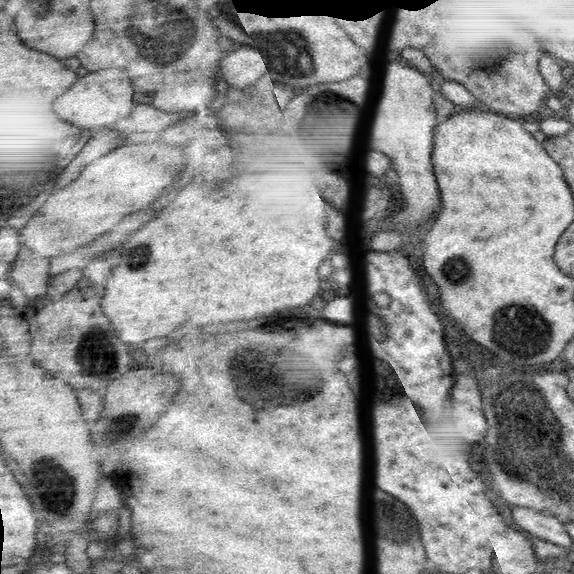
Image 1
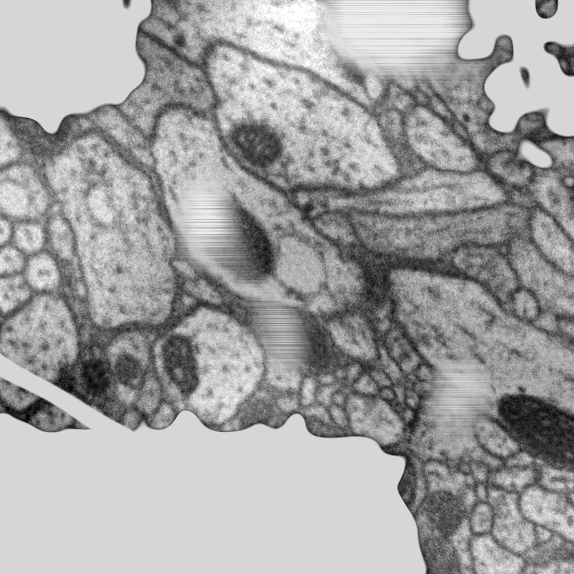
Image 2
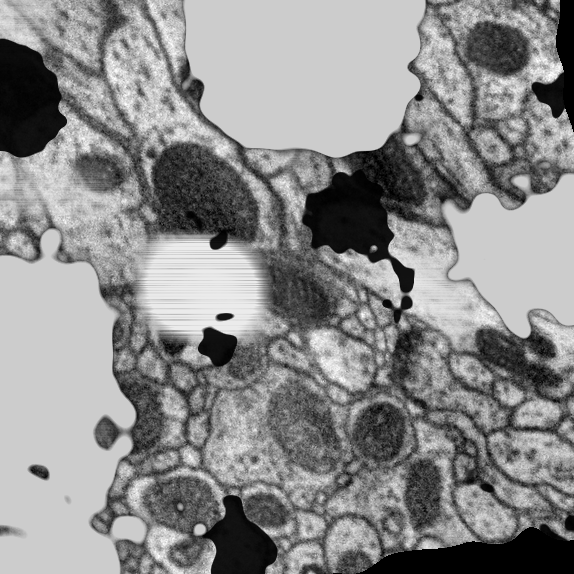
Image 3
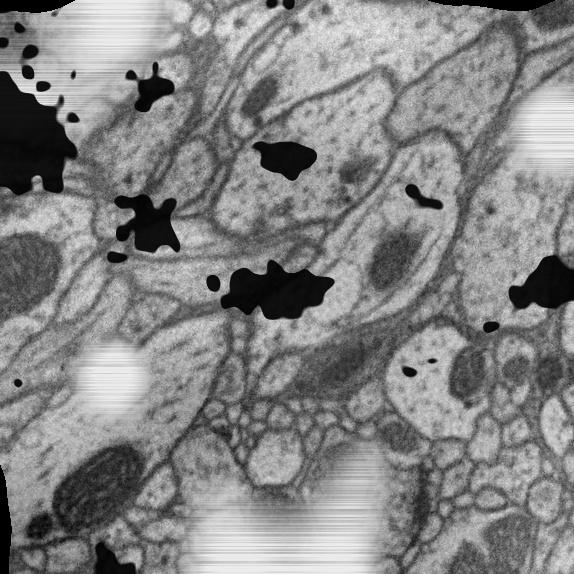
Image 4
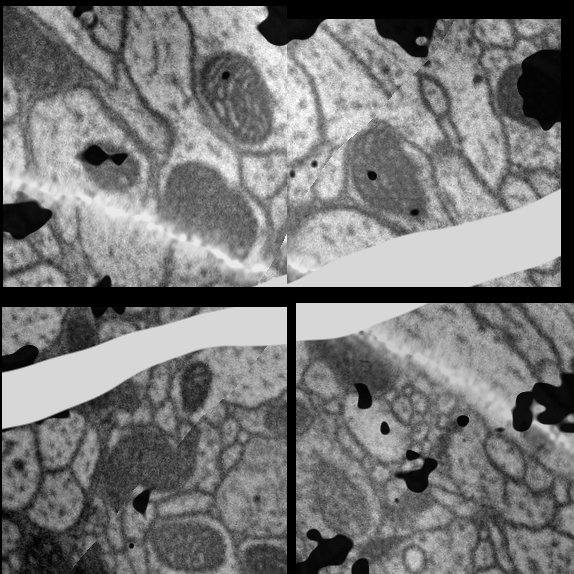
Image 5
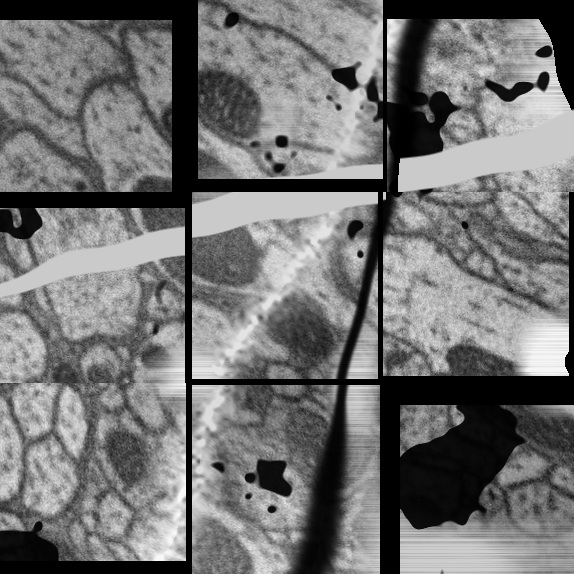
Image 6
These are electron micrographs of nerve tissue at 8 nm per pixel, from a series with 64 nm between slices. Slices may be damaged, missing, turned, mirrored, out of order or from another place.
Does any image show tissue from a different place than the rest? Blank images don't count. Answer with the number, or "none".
1

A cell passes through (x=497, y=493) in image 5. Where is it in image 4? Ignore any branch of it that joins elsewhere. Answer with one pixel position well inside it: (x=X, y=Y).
(x=208, y=477)

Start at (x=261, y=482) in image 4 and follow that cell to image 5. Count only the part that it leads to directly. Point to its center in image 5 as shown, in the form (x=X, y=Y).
(x=387, y=440)

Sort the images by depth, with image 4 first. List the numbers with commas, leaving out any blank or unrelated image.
4, 2, 6, 3, 5

